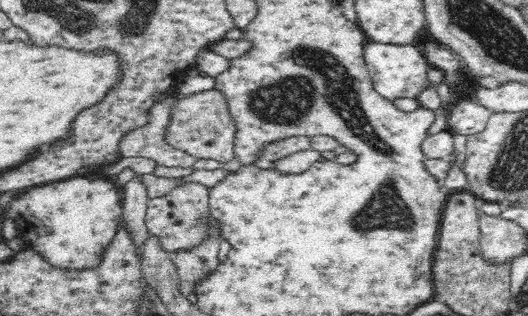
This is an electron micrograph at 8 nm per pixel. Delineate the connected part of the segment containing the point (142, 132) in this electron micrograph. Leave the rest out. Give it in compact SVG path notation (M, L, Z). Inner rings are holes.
M174 96L169 97L147 110L148 123L133 128L120 140L120 156L148 158L156 162L157 166L192 170L197 159L186 152L171 148L165 140L170 108L174 100Z

